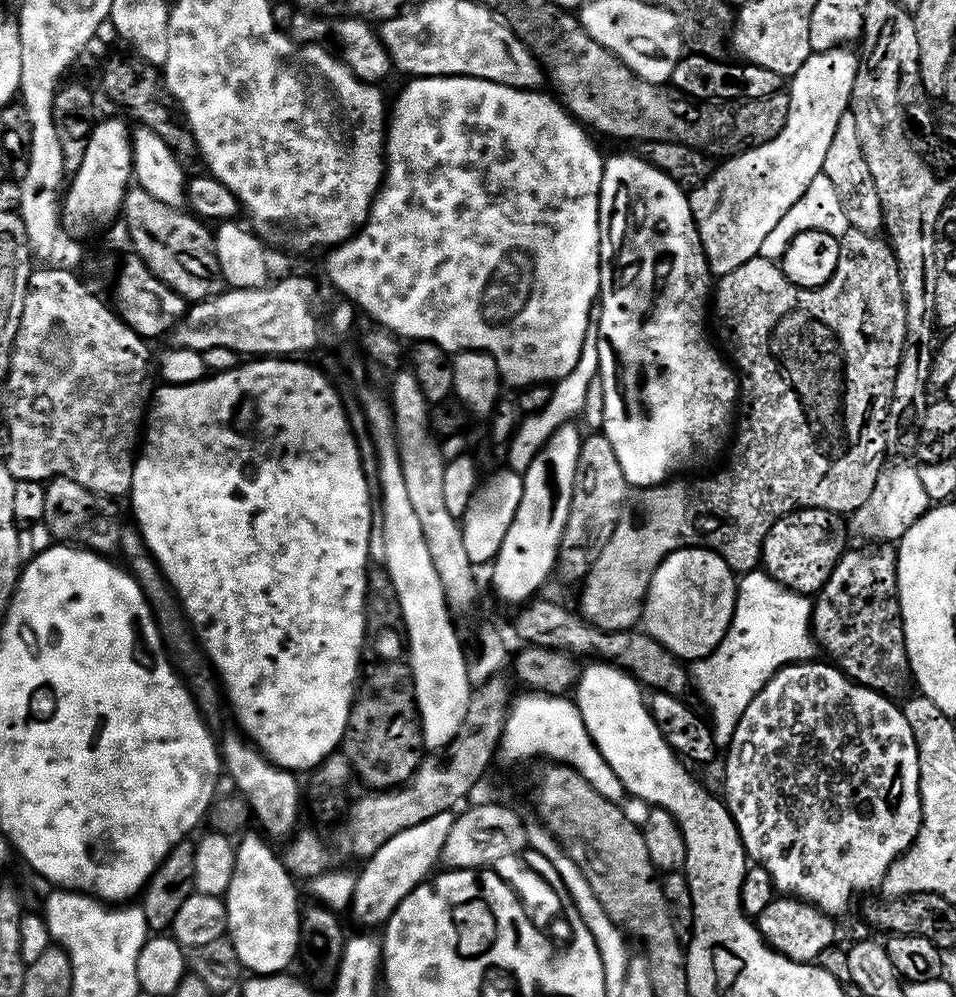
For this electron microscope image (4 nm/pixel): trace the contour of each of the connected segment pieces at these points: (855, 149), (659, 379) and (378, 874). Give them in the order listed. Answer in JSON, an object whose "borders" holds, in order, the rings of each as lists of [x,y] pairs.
{"borders":[[[[850,114],[838,122],[834,140],[830,142],[830,150],[826,150],[822,175],[830,178],[830,182],[834,182],[834,190],[838,190],[838,198],[846,210],[849,225],[855,231],[874,236],[885,227],[884,211],[878,198],[878,190],[874,186],[870,166],[866,166],[866,158],[862,154],[862,142],[858,138],[856,120]]],[[[638,154],[633,156],[608,156],[604,162],[604,177],[602,178],[602,186],[600,187],[600,298],[598,301],[598,323],[594,330],[598,334],[598,362],[600,363],[600,375],[598,377],[598,388],[604,391],[604,428],[602,435],[610,442],[610,446],[614,446],[614,454],[618,456],[618,462],[622,466],[622,474],[626,478],[626,482],[633,489],[656,488],[660,484],[667,484],[677,474],[684,474],[684,471],[691,466],[692,460],[696,460],[699,456],[708,456],[711,452],[716,452],[724,444],[724,439],[728,436],[728,423],[734,420],[734,413],[738,408],[738,376],[730,367],[729,361],[724,360],[716,353],[714,345],[708,341],[708,328],[710,332],[710,293],[714,288],[714,277],[708,271],[708,260],[704,257],[704,247],[700,244],[700,235],[696,229],[696,223],[692,221],[692,201],[689,193],[679,185],[675,184],[667,174],[660,169],[648,164]]],[[[455,811],[438,814],[435,818],[430,818],[430,822],[422,822],[422,826],[414,826],[414,830],[398,834],[398,838],[390,838],[390,842],[386,842],[386,846],[382,846],[382,850],[378,850],[378,854],[374,854],[363,865],[364,873],[359,873],[350,907],[350,912],[356,915],[358,923],[365,924],[368,927],[365,929],[368,930],[387,925],[400,903],[437,871],[444,855],[446,838],[450,838],[450,830],[454,830],[456,818]]]]}

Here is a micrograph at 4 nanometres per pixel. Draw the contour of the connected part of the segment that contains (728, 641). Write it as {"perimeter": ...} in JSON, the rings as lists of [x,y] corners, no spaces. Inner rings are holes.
{"perimeter":[[[763,570],[749,572],[739,581],[736,590],[736,609],[730,630],[726,638],[704,660],[695,661],[690,676],[694,681],[694,688],[700,691],[704,704],[708,707],[707,715],[717,749],[727,749],[734,738],[734,730],[738,730],[738,722],[750,710],[753,696],[762,694],[762,690],[777,676],[783,668],[792,664],[803,664],[811,661],[815,652],[818,652],[816,638],[812,634],[812,609],[813,601],[803,596],[801,592],[785,586],[776,577],[768,575]]]}

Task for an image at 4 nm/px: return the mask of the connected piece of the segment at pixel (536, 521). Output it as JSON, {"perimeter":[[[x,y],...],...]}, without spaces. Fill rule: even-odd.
{"perimeter":[[[575,423],[564,424],[552,435],[548,445],[534,458],[534,462],[523,473],[524,493],[522,506],[518,506],[518,514],[514,514],[514,526],[510,526],[510,534],[506,534],[506,542],[502,542],[502,550],[491,565],[492,588],[508,604],[524,606],[537,595],[536,592],[556,572],[556,561],[560,559],[560,543],[566,530],[566,522],[570,518],[570,502],[574,498],[574,478],[578,470],[578,458],[582,435]]]}

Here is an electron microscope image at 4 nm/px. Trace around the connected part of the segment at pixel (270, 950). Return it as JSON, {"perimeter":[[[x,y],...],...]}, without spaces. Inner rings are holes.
{"perimeter":[[[245,835],[235,845],[236,865],[226,893],[226,936],[237,952],[239,967],[243,971],[252,976],[278,976],[287,973],[291,969],[288,967],[298,960],[302,952],[302,903],[296,893],[297,881],[288,873],[278,852],[276,856],[271,848],[273,845],[263,835],[252,835]]]}

